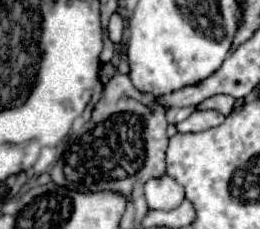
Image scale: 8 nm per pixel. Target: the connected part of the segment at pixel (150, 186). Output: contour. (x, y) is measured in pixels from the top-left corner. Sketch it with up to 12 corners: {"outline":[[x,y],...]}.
{"outline":[[170,176],[148,180],[152,210],[174,210],[184,188]]}

